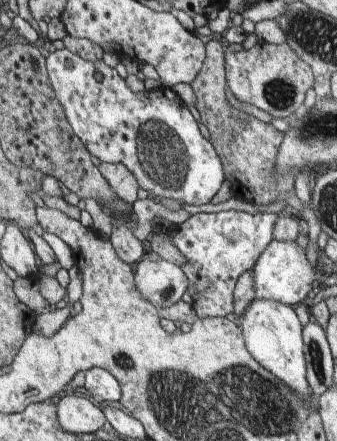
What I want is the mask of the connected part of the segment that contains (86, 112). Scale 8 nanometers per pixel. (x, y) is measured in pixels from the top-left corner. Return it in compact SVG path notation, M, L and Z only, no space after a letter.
M65 48L50 53L46 63L51 86L68 109L72 129L94 157L128 167L139 187L156 200L166 197L199 206L215 197L225 181L222 161L174 91L160 87L134 92L104 61L85 61Z

